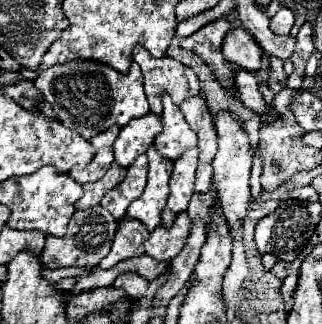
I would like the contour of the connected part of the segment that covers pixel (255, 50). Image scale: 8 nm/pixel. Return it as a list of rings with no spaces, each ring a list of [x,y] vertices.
[[[232,28],[226,34],[222,42],[222,54],[228,62],[236,64],[238,68],[246,68],[250,72],[262,66],[262,48],[244,28]]]

